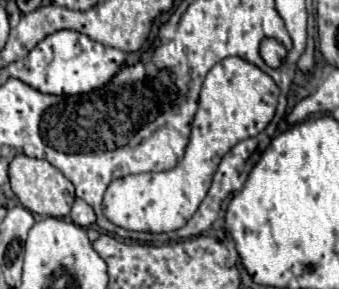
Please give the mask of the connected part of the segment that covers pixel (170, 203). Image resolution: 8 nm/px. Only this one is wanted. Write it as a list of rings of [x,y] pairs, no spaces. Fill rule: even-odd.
[[[238,56],[218,62],[202,84],[184,160],[170,172],[134,174],[110,182],[102,200],[104,216],[120,228],[138,232],[172,232],[182,228],[208,194],[222,156],[234,144],[260,134],[270,124],[276,114],[278,94],[280,90],[274,80],[258,66]]]

